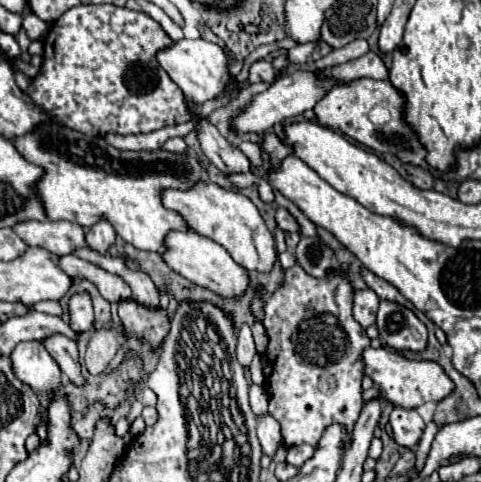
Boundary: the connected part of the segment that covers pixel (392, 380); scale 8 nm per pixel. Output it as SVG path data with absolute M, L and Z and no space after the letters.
M367 348L363 350L365 358L365 374L379 386L383 396L393 402L393 406L401 408L419 408L425 402L439 402L449 396L455 386L453 380L445 374L445 370L437 362L429 360L409 360L399 352L389 348Z

